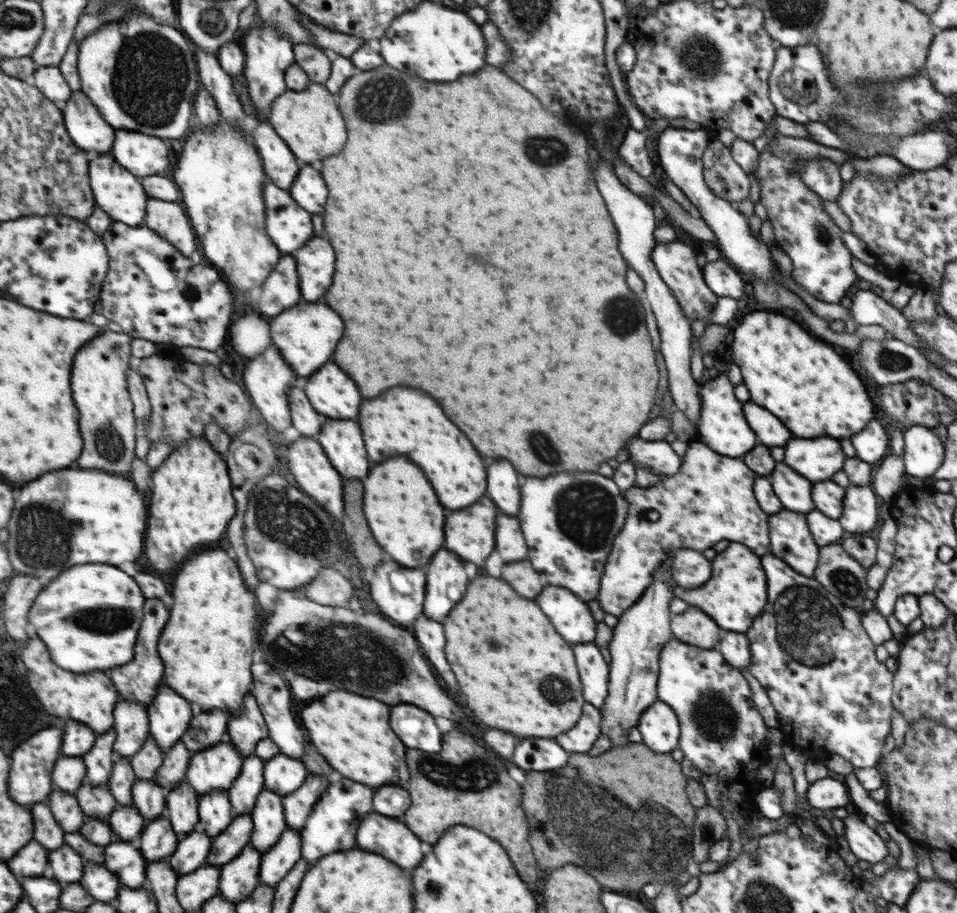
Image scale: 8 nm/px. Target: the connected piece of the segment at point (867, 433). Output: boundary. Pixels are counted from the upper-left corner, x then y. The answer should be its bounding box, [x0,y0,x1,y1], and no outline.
[850,418,888,464]

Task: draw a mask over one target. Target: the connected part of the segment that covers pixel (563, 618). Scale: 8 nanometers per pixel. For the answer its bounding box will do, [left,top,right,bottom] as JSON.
[536,586,596,644]

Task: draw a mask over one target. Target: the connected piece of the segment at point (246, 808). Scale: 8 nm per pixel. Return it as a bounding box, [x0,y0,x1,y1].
[229,755,267,816]

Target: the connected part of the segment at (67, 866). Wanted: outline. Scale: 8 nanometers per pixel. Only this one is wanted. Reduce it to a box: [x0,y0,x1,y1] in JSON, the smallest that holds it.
[50,843,87,884]

